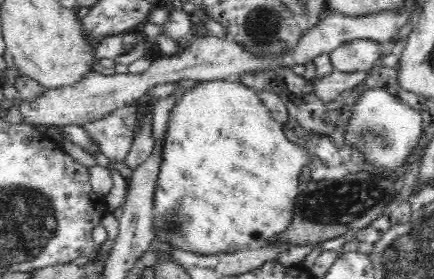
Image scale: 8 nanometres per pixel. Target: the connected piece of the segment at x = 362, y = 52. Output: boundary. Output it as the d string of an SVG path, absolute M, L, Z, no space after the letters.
M356 39L328 53L332 67L341 72L369 70L381 56L381 45L370 39Z

